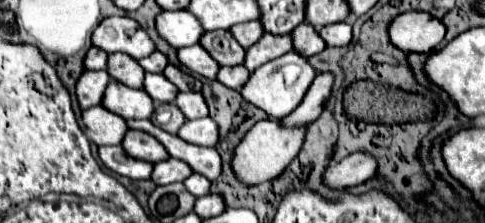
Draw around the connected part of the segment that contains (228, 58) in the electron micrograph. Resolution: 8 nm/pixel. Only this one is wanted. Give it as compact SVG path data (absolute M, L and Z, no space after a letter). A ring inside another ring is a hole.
M208 31L200 37L200 45L212 55L218 65L240 65L244 61L244 49L228 31Z

